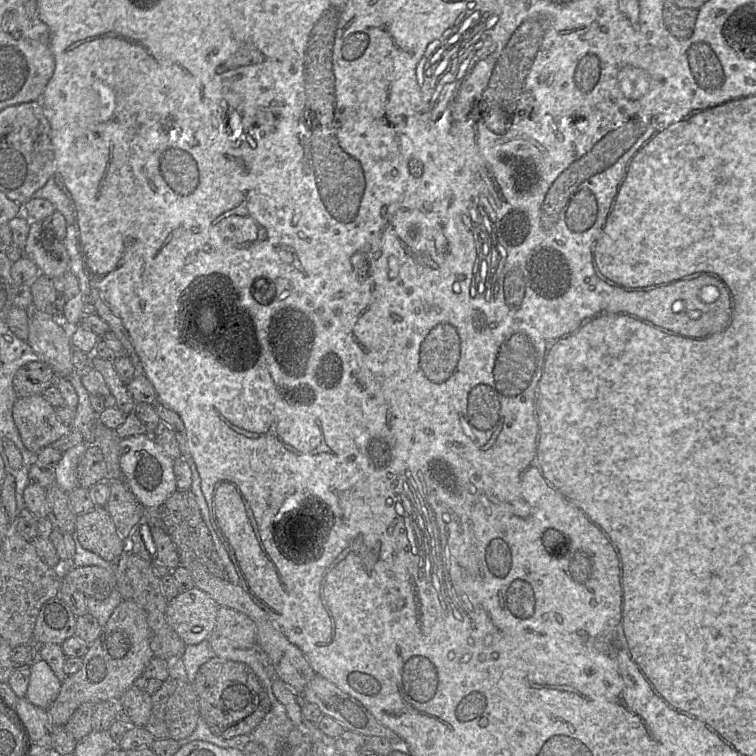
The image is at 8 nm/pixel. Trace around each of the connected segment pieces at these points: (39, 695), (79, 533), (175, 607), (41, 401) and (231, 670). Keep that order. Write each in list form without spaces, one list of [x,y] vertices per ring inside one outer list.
[[[38,658],[30,666],[30,678],[25,698],[33,705],[47,710],[61,689],[60,680],[51,667]]]
[[[105,507],[77,515],[74,535],[81,546],[108,562],[114,562],[127,550],[124,540]]]
[[[197,587],[169,600],[166,620],[186,645],[207,640],[215,628],[219,605]]]
[[[42,394],[17,398],[12,407],[21,441],[33,454],[71,431],[71,426],[58,419],[55,409]]]
[[[214,656],[201,665],[193,687],[200,716],[211,732],[224,739],[251,734],[270,710],[267,689],[257,674],[243,662]]]

